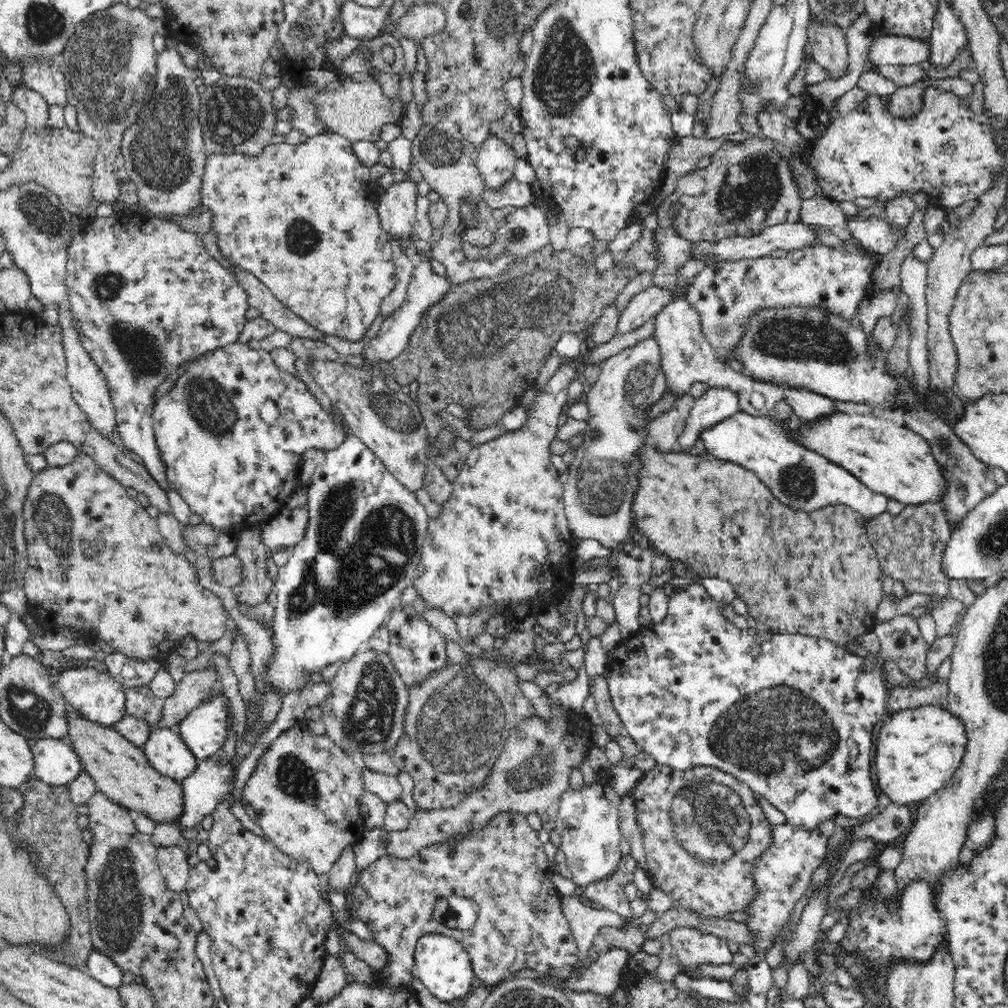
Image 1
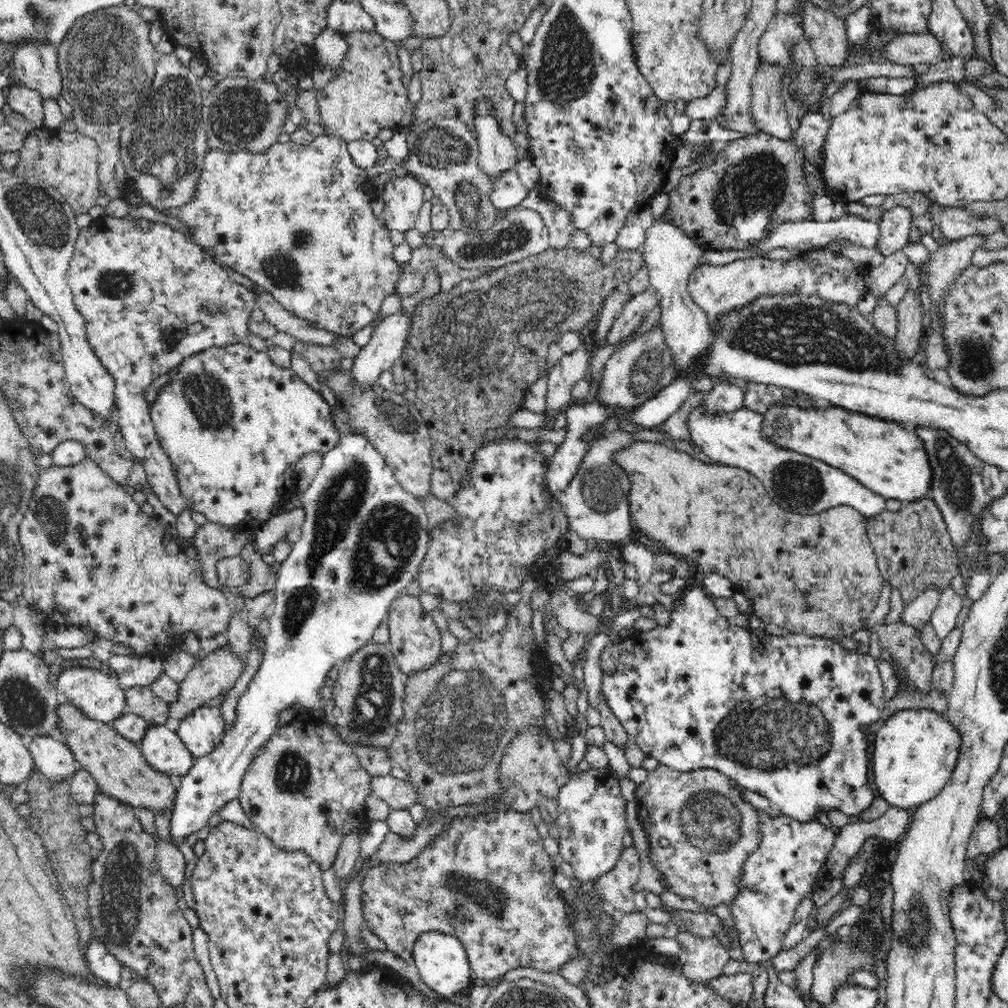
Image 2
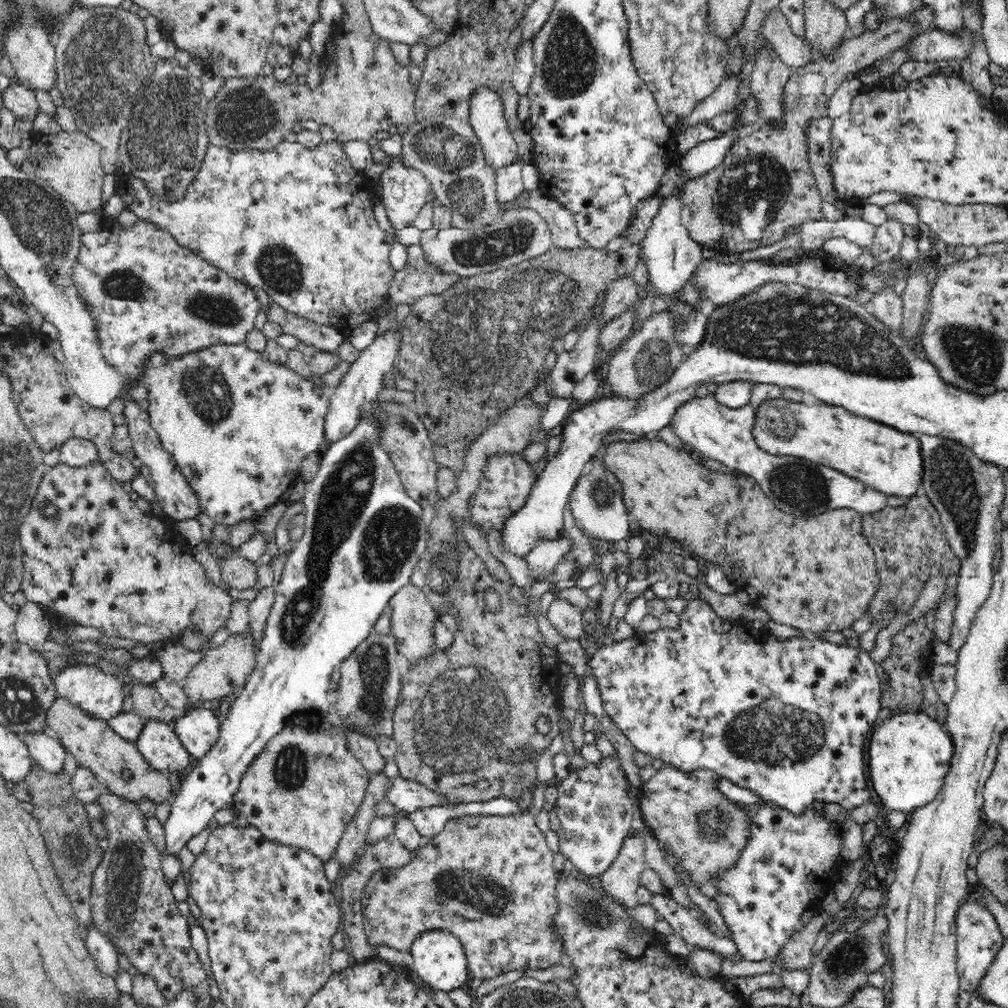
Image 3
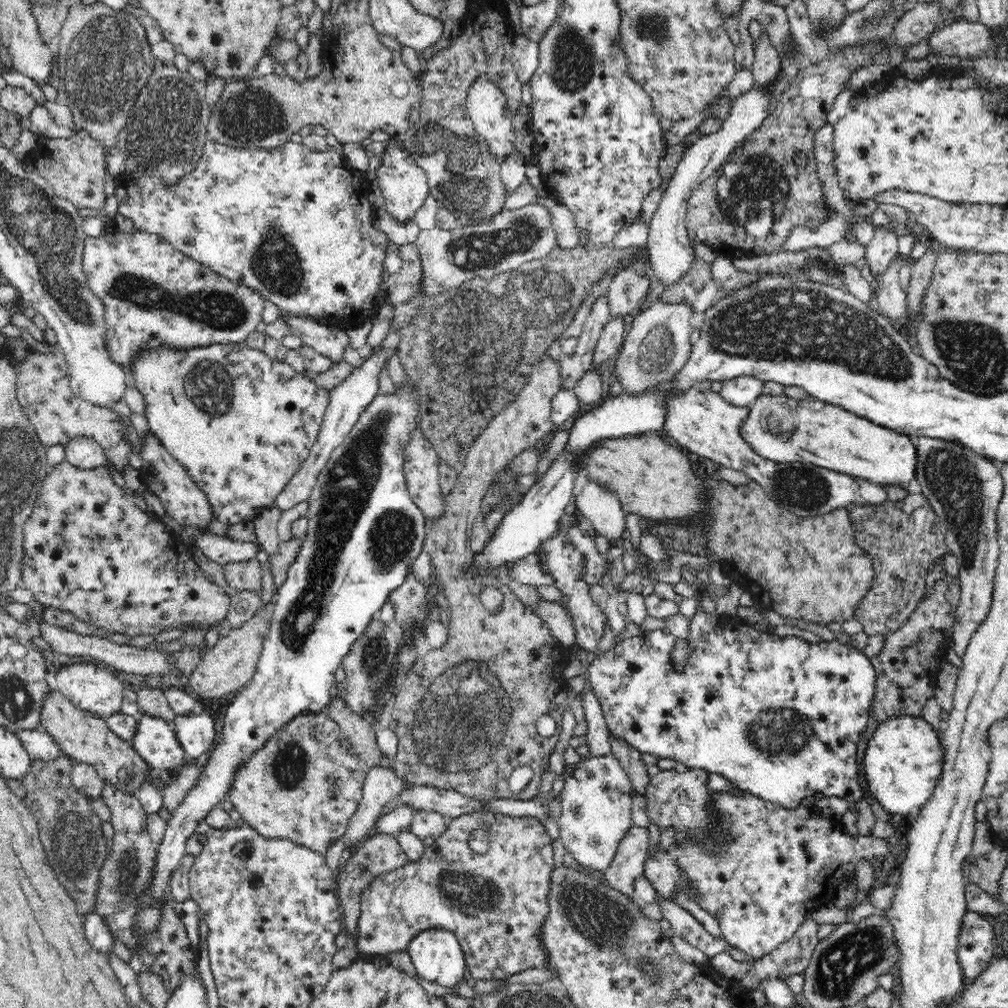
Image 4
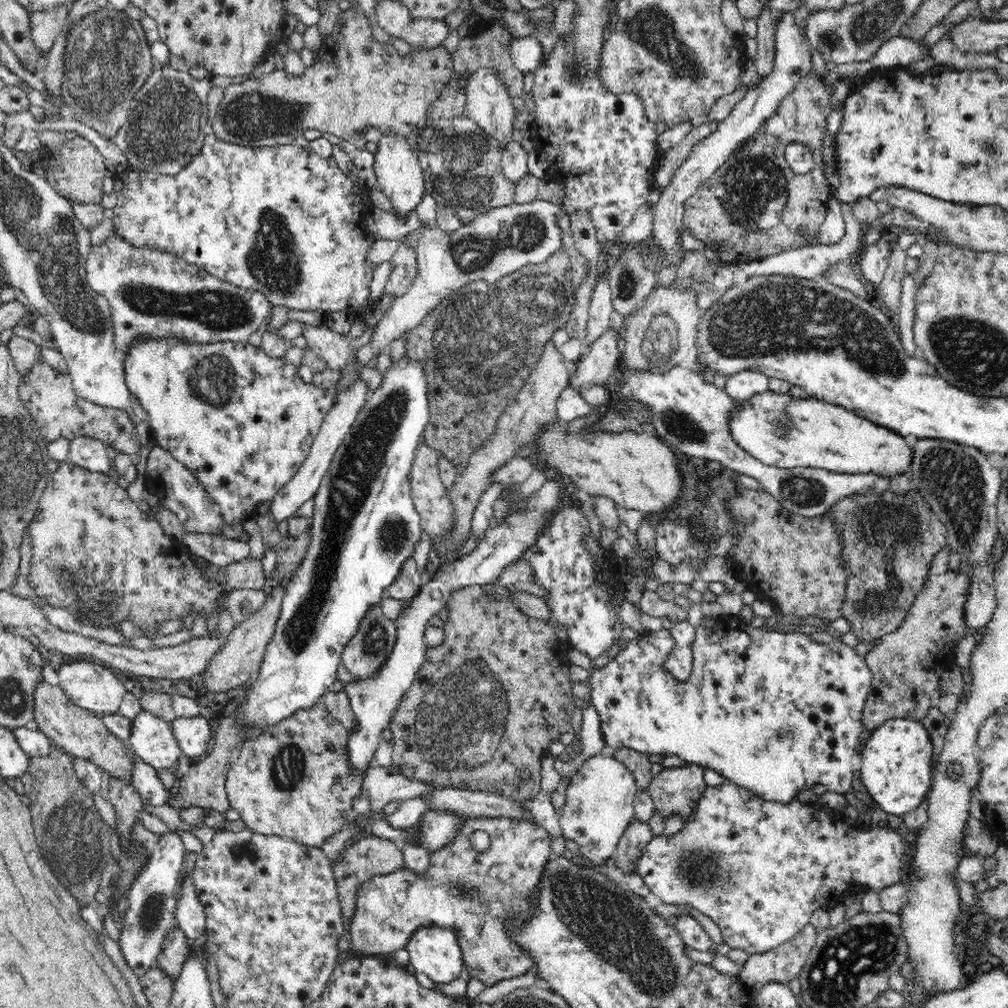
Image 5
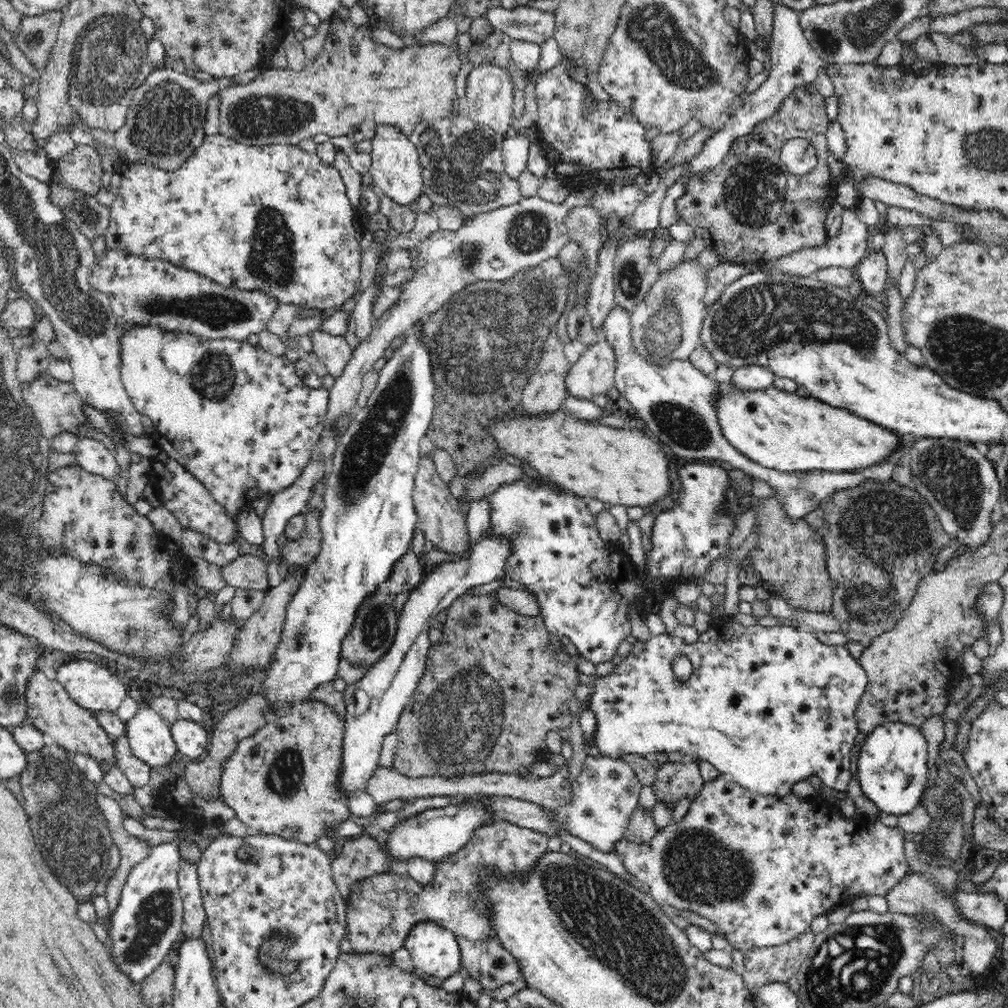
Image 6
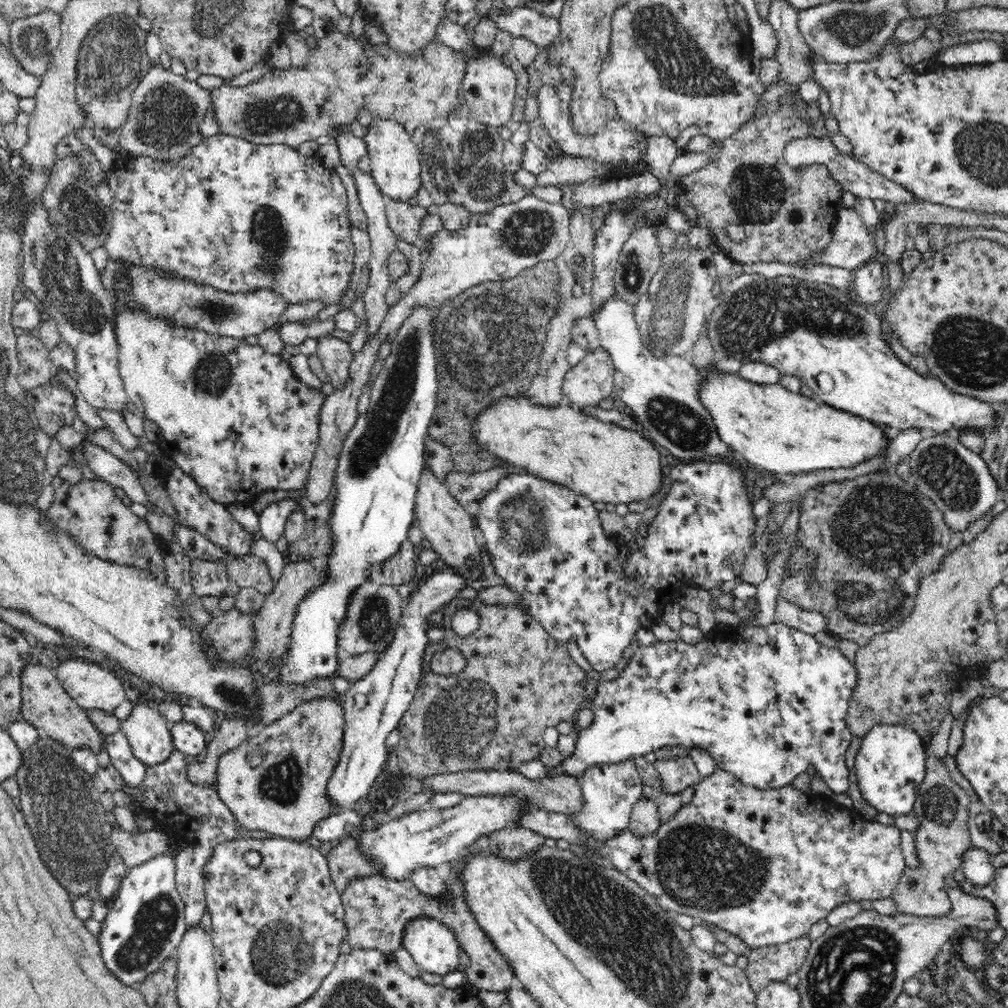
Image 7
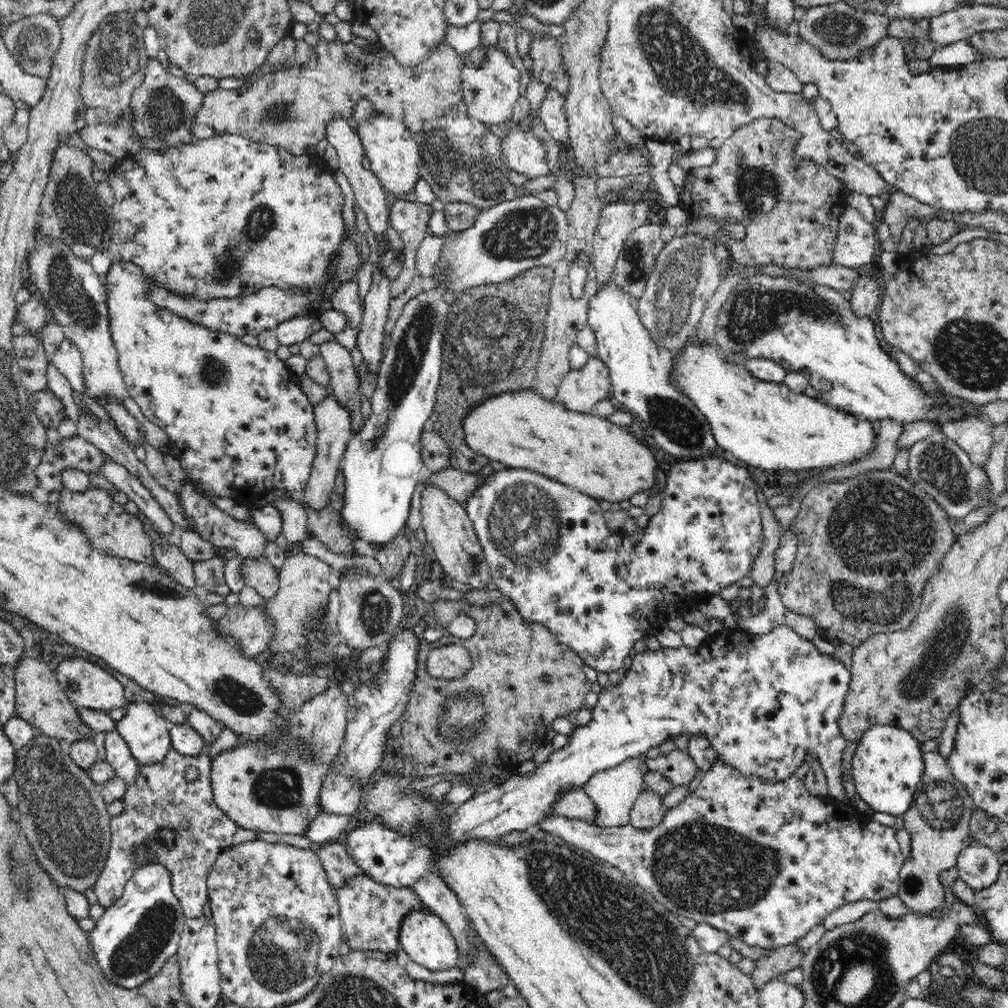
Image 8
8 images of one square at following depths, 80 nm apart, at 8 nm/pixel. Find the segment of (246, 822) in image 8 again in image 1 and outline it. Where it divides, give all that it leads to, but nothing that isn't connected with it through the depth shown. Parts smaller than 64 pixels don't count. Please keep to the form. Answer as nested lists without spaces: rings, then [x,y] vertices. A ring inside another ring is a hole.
[[[300,720],[273,740],[246,782],[241,799],[248,816],[280,852],[297,864],[308,864],[316,874],[328,874],[344,850],[357,842],[364,829],[359,803],[364,790],[362,769],[354,766],[351,754],[338,749],[327,733],[316,735],[306,720]]]

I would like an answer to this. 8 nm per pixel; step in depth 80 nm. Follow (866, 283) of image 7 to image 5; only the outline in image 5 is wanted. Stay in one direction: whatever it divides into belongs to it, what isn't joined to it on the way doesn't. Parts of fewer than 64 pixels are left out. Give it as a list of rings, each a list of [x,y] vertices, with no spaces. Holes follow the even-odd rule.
[[[885,233],[872,246],[865,246],[859,257],[860,269],[864,279],[876,287],[884,279],[889,262],[891,242]]]

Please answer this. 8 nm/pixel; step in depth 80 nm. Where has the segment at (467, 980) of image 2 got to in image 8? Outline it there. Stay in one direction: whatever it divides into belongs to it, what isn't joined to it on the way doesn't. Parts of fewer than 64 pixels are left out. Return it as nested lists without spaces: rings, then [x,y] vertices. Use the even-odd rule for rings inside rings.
[[[418,909],[408,913],[403,918],[398,939],[411,960],[430,971],[448,970],[454,968],[458,962],[458,943],[452,936],[451,930],[438,915],[428,909]]]

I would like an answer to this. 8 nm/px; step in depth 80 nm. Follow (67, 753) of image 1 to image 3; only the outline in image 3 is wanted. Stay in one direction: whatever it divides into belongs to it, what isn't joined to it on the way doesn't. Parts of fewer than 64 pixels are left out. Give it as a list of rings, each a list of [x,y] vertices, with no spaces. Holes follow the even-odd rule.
[[[43,732],[24,734],[24,743],[33,759],[41,769],[49,773],[63,772],[66,749],[58,739],[47,736]]]

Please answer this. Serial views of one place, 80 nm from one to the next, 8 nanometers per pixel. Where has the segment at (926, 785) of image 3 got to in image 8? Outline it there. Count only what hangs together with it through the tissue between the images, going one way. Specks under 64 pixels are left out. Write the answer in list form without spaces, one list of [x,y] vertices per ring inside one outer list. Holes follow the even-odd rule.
[[[872,725],[858,740],[852,758],[852,778],[858,799],[875,812],[902,816],[910,808],[924,774],[921,742],[909,730],[888,725]]]

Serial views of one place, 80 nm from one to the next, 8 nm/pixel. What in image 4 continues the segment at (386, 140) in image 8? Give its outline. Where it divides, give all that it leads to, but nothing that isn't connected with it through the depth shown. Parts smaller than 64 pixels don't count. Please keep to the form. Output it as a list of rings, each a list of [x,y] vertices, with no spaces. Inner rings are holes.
[[[390,144],[382,156],[382,164],[376,171],[377,183],[381,188],[385,209],[393,220],[400,223],[410,221],[416,212],[424,206],[430,196],[426,174],[416,165],[415,159],[401,144]]]

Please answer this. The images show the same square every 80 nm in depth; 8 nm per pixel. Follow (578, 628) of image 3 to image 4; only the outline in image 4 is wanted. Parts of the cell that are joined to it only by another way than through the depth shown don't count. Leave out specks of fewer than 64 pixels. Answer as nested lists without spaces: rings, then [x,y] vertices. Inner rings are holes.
[[[540,599],[535,613],[564,648],[574,646],[576,627],[568,609],[558,601]]]

